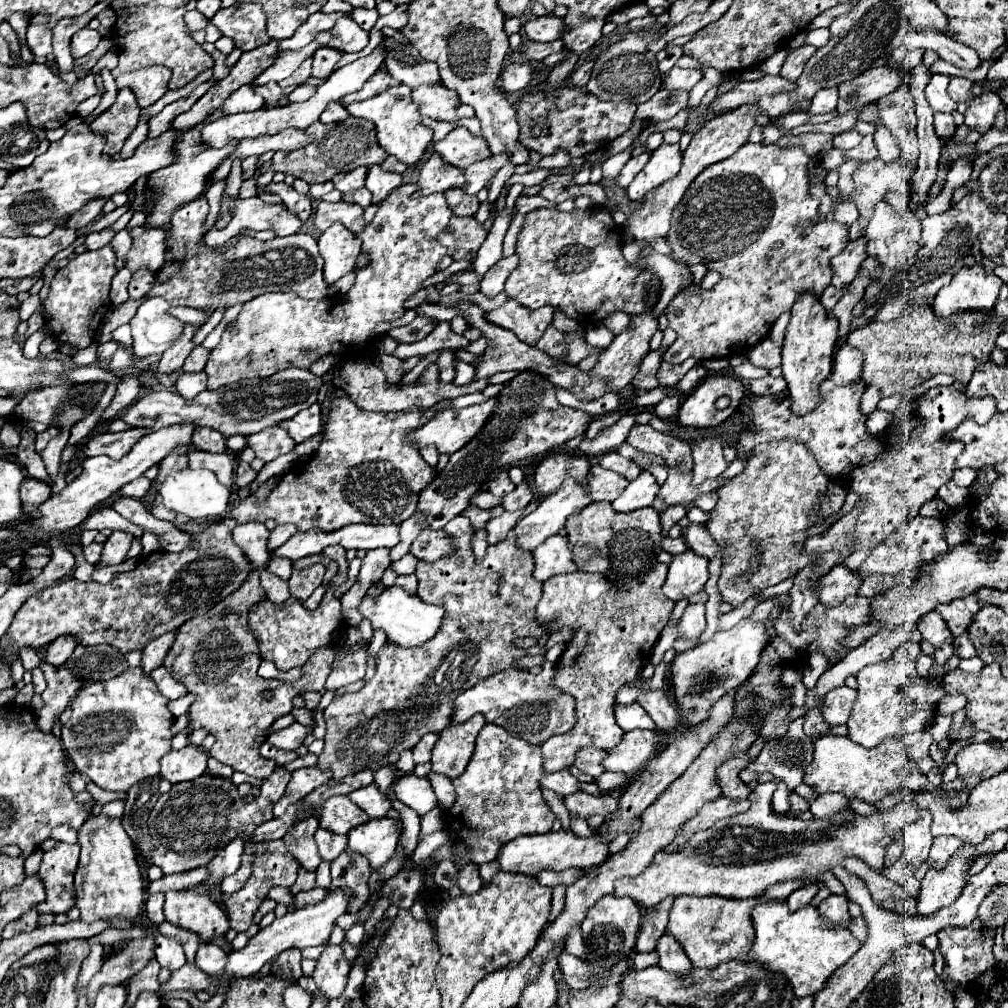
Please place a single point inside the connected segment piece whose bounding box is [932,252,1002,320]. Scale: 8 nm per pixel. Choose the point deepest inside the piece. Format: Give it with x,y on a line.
972,290

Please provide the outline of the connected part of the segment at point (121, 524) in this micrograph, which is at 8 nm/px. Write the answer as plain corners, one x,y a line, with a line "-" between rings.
96,508
82,524
80,524
82,530
104,530
104,528
110,528
110,530
124,530
128,534
132,534
134,538
142,538
142,528
136,526
134,522
122,518
118,512
114,512
112,508

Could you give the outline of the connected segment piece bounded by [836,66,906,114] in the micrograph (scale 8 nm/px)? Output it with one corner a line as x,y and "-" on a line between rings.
870,68
838,86
836,112
846,114
848,110
860,110
866,104
872,104
894,92
900,82
906,82
906,76
894,68

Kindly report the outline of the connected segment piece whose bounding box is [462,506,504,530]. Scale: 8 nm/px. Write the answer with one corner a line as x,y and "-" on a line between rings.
468,506
468,508
462,512
462,516
470,520
470,524
472,524
474,530
482,530
482,528
486,528
486,524
488,524
490,518
500,516
502,512
504,512
502,506
496,506
496,508
490,508
490,510
482,510
482,508
478,508
478,506

